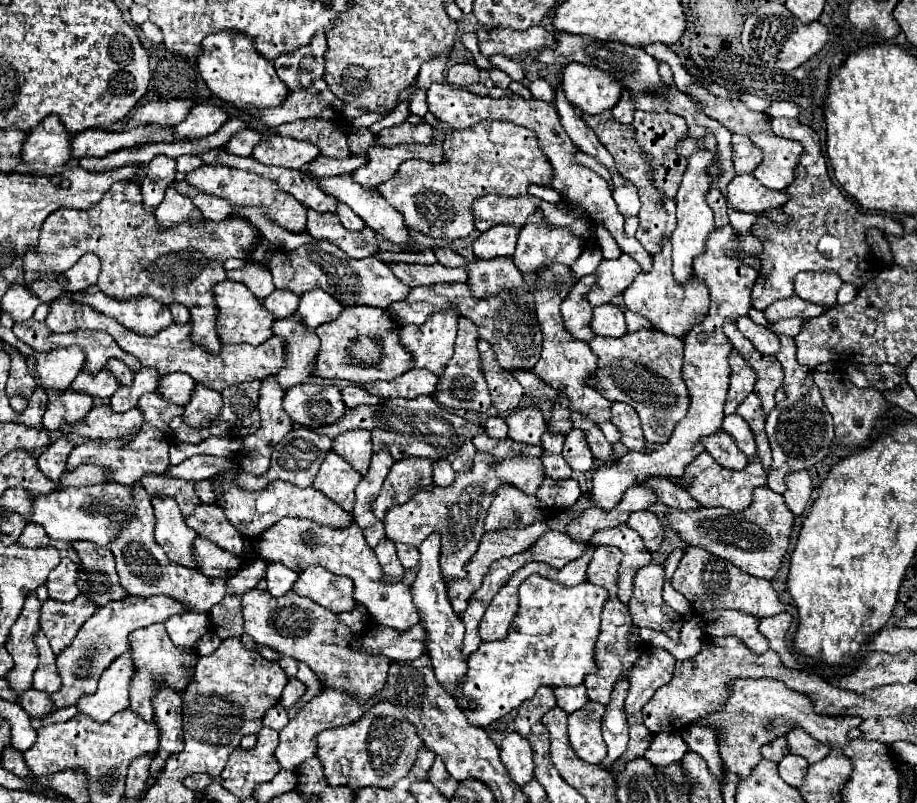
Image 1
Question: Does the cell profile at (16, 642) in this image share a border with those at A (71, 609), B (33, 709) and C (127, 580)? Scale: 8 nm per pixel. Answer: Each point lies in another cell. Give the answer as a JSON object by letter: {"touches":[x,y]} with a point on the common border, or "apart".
{"A":{"touches":[39,616]},"B":{"touches":[24,693]},"C":"apart"}

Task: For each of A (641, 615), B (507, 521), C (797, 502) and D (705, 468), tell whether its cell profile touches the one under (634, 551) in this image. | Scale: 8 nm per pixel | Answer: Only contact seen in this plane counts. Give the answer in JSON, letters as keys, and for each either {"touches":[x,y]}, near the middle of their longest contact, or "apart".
{"A":{"touches":[633,580]},"B":"apart","C":"apart","D":"apart"}

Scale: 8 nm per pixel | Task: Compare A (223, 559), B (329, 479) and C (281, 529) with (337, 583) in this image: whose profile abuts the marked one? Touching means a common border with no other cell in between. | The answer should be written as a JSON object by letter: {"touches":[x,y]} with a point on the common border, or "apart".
{"A":"apart","B":"apart","C":{"touches":[334,573]}}

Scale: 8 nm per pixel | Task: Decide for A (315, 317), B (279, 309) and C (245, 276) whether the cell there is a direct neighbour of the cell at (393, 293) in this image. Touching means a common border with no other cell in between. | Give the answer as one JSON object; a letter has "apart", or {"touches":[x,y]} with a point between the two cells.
{"A":{"touches":[326,293]},"B":{"touches":[289,290]},"C":{"touches":[272,278]}}

